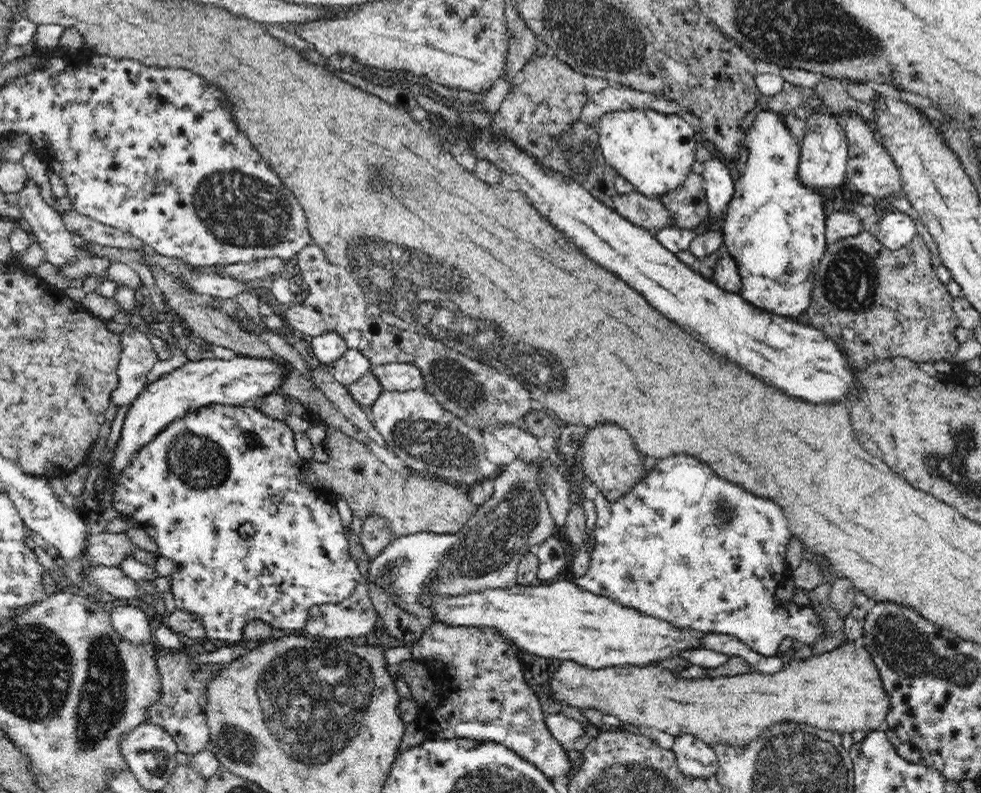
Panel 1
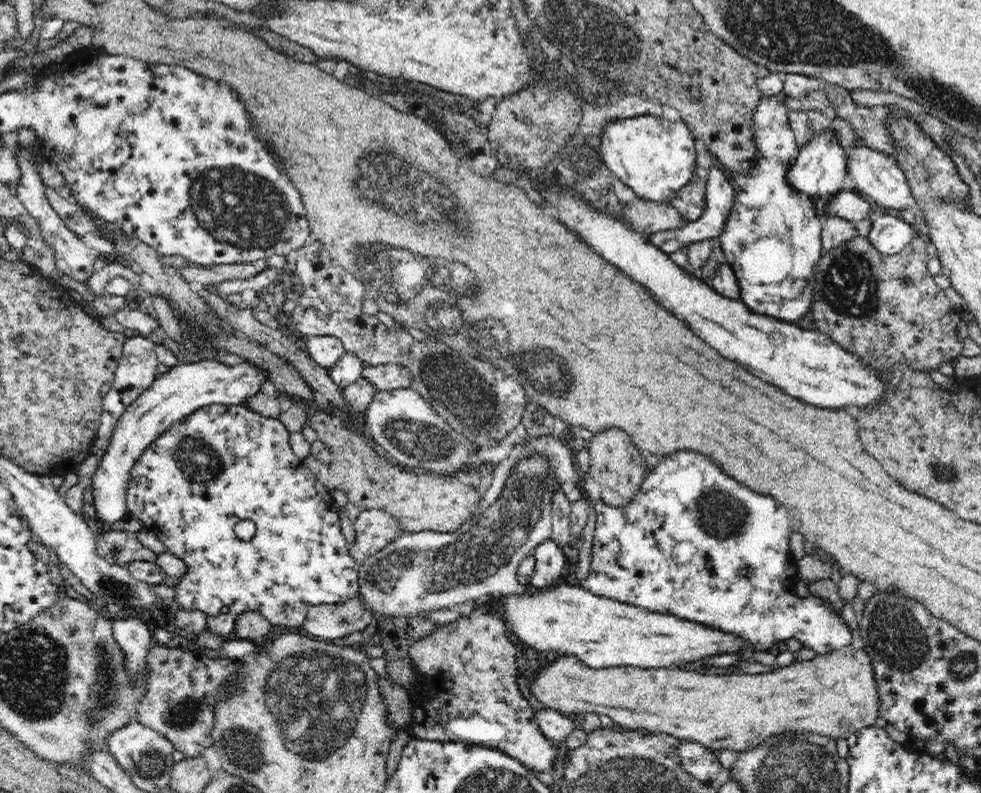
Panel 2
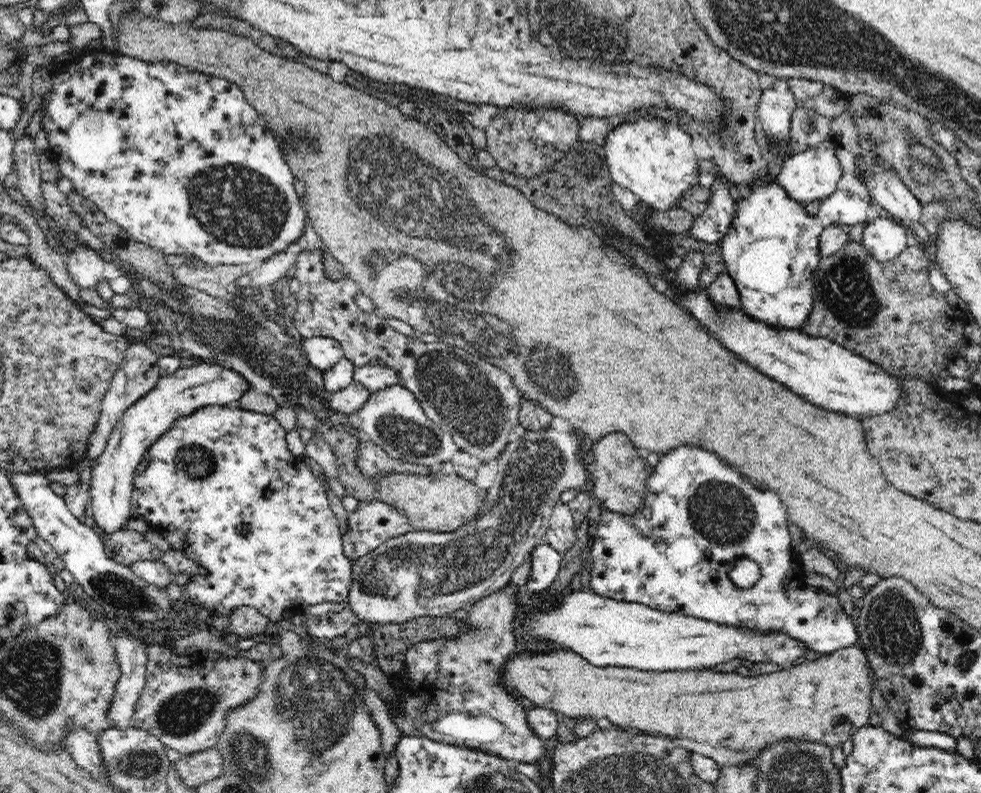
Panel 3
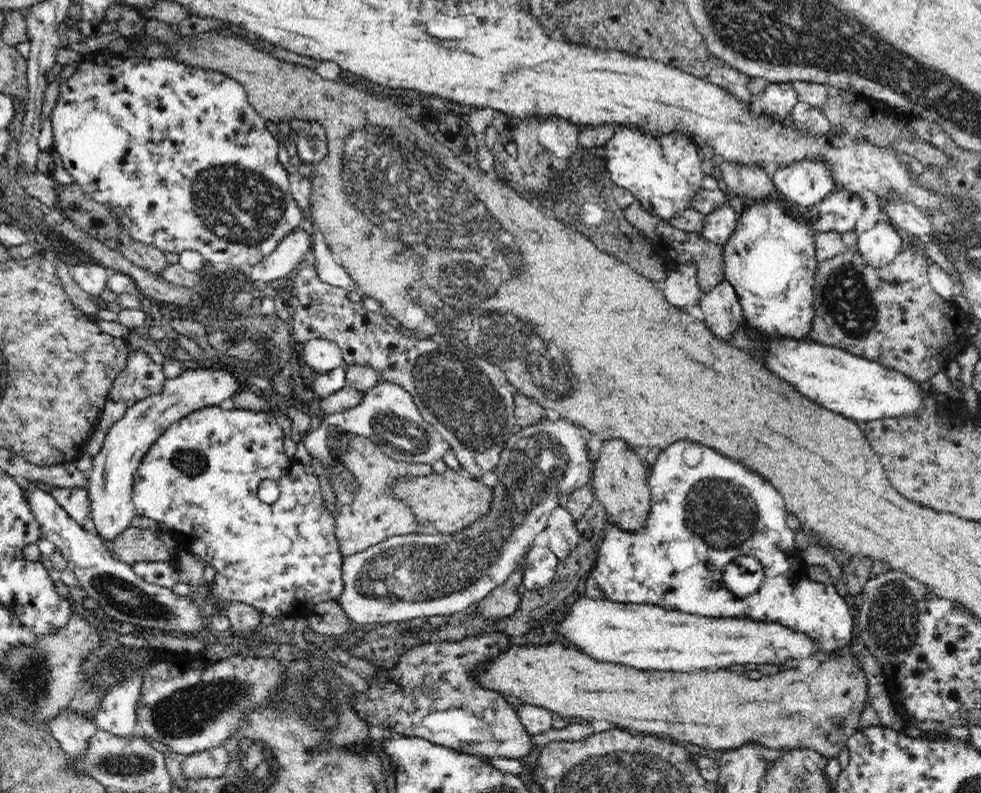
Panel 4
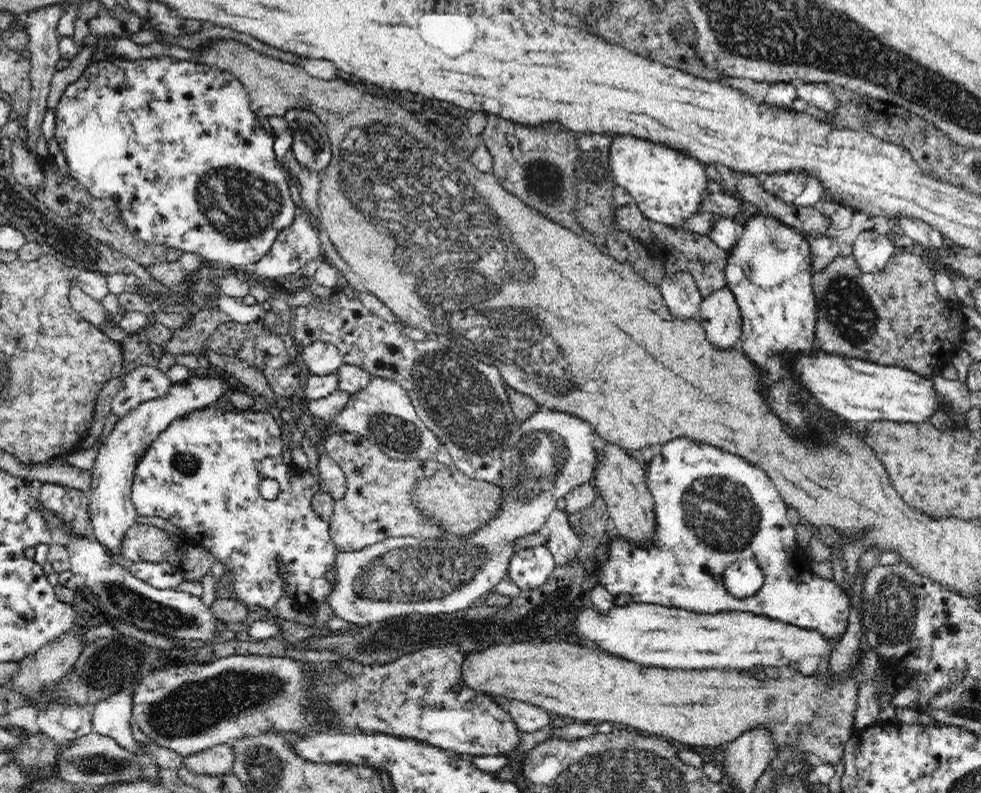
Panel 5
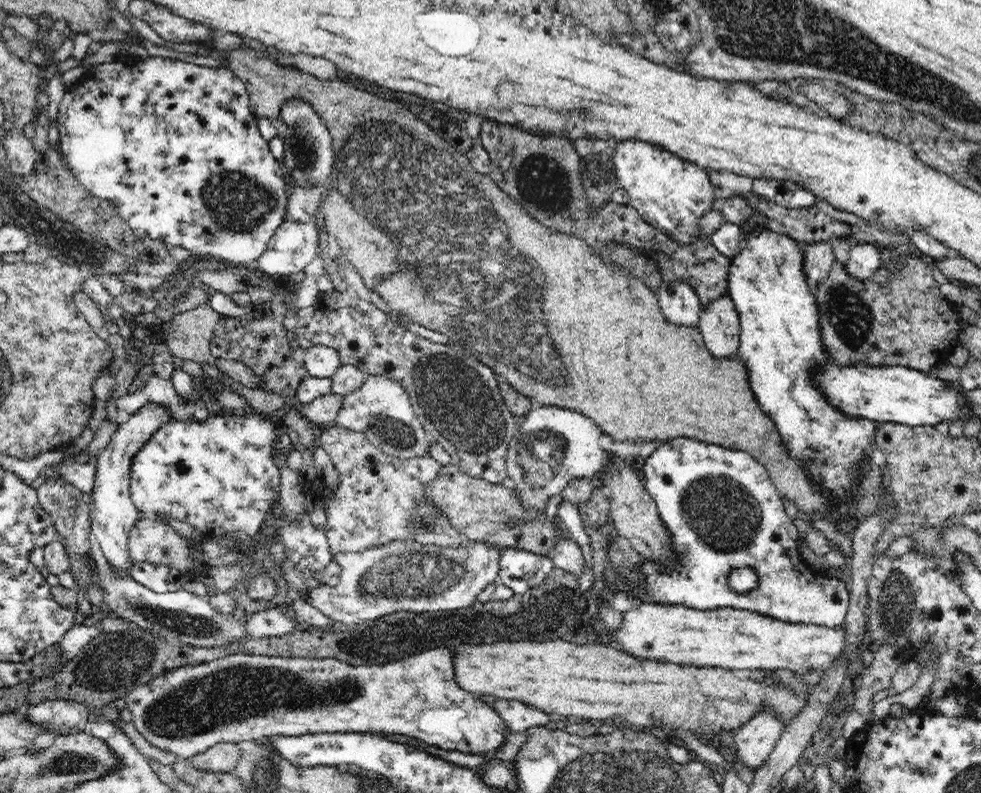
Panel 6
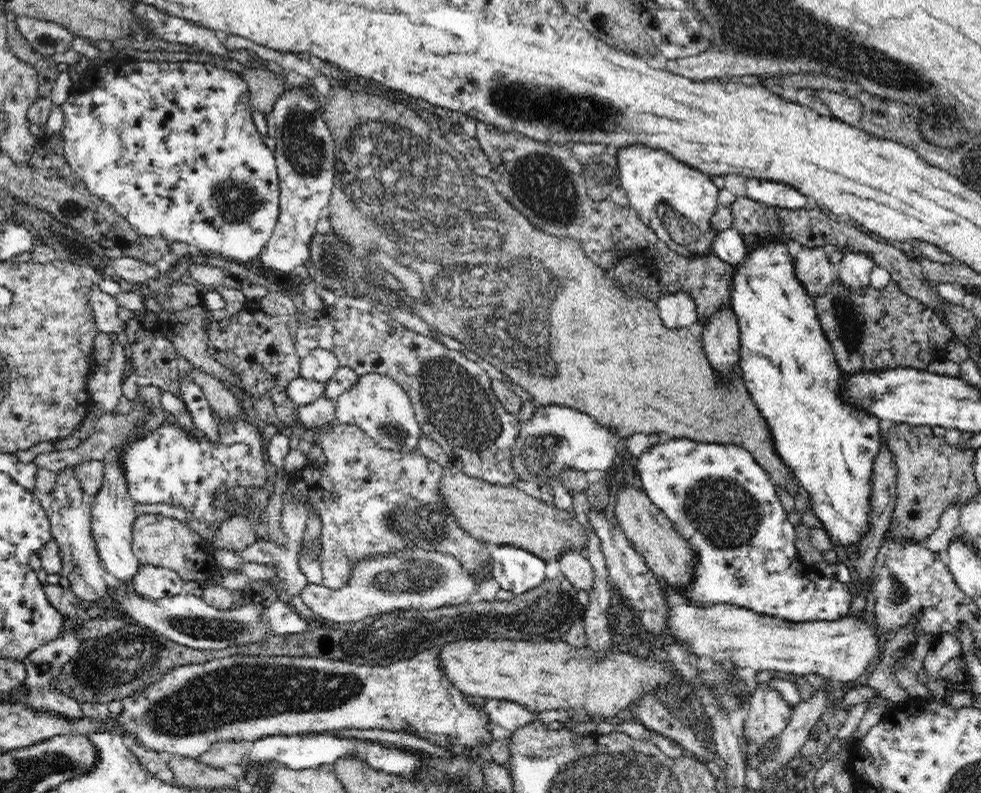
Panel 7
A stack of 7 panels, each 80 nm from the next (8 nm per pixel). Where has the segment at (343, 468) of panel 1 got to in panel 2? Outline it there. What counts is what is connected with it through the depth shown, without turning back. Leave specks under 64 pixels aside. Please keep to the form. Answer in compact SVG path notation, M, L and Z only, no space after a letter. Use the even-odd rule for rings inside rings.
M315 408L314 412L308 414L305 424L316 432L320 442L324 442L331 451L332 460L328 465L311 455L303 460L304 466L309 468L317 481L329 491L344 491L348 501L358 505L360 510L384 510L396 520L397 528L404 532L452 532L469 521L479 509L480 494L470 483L457 478L444 478L444 475L404 470L384 457L380 459L361 435L351 427L346 428L320 408Z

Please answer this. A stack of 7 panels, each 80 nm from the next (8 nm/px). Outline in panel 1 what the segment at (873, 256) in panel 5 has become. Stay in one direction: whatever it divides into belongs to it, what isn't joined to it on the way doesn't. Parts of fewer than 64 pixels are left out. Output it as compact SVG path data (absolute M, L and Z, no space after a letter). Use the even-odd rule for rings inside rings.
M898 210L884 213L879 220L880 230L875 237L879 239L880 244L888 247L888 250L898 250L917 235L915 218Z

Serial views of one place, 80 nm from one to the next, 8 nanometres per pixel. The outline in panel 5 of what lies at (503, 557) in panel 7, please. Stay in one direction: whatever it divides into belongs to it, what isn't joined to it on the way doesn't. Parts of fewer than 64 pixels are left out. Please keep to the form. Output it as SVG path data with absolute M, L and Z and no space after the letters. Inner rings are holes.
M546 545L519 549L511 558L506 579L527 591L542 586L556 567L553 554Z

